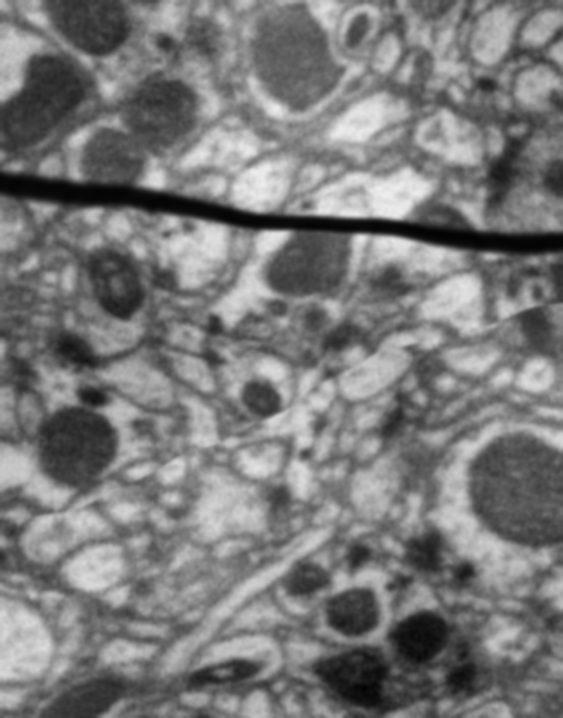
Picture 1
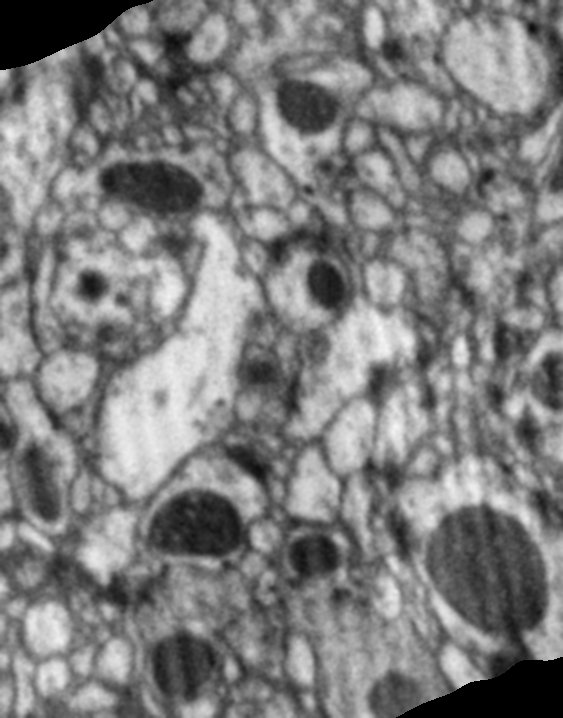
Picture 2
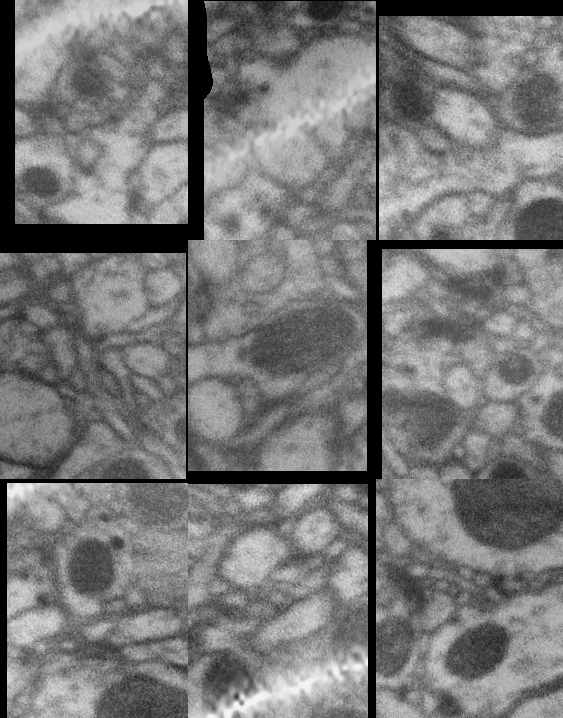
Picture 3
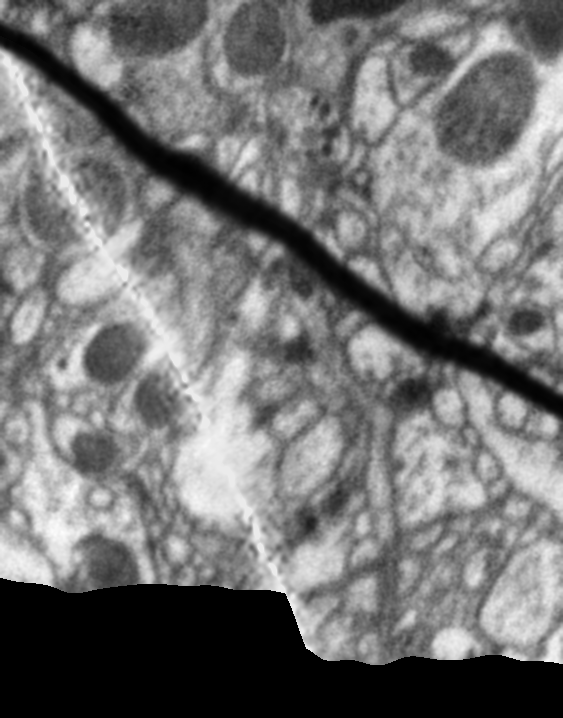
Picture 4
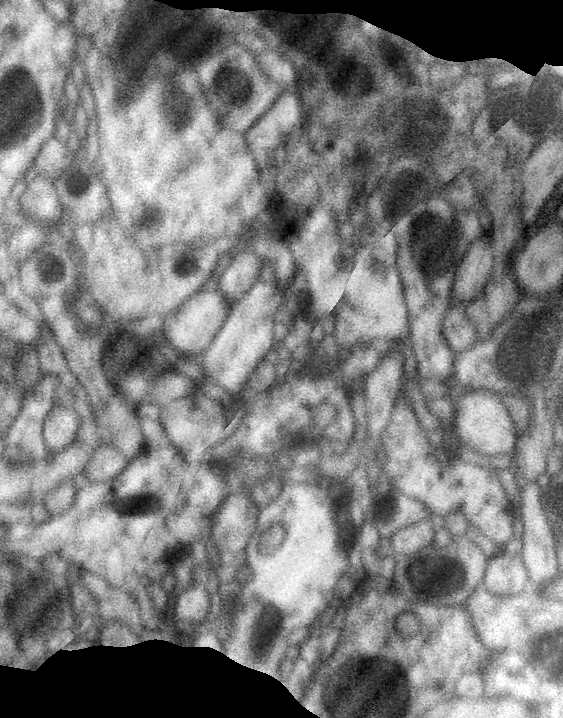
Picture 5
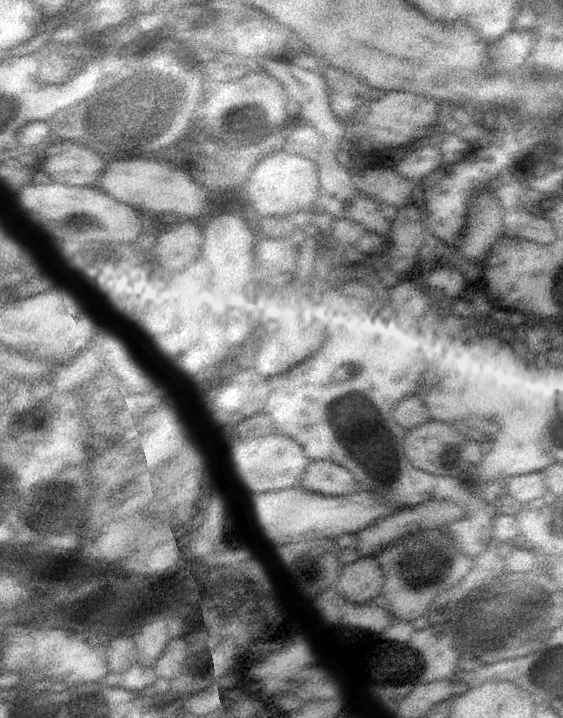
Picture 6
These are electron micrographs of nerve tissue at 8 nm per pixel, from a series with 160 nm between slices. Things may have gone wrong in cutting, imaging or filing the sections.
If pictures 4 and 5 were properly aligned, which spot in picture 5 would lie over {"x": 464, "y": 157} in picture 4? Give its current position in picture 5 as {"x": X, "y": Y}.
{"x": 171, "y": 153}

